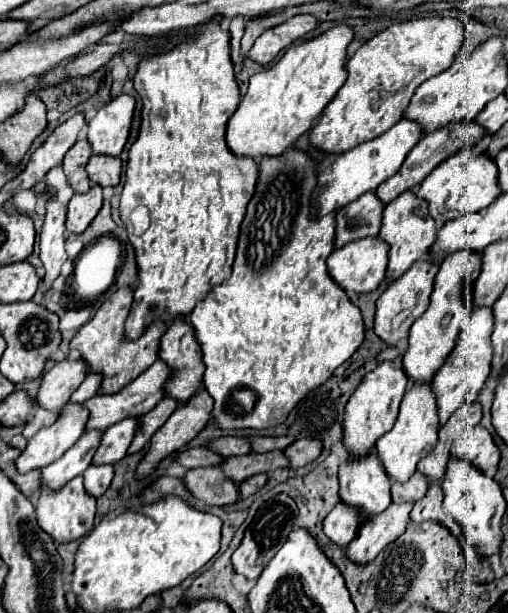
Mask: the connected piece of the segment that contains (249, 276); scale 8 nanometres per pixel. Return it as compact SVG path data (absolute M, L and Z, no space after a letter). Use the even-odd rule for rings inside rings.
M289 149L285 155L279 155L277 159L261 159L259 161L257 191L255 191L253 199L249 201L247 215L245 215L245 221L241 225L241 235L239 235L239 245L237 245L237 257L235 257L235 263L233 263L233 275L221 287L215 287L209 295L205 295L205 299L189 315L189 323L193 325L195 339L201 345L203 363L207 367L205 375L203 375L203 387L205 387L205 391L215 401L211 419L223 431L231 431L231 429L273 429L273 427L279 427L281 423L285 423L285 419L297 407L297 403L301 399L305 399L315 387L323 385L333 375L333 371L341 363L345 363L357 351L357 347L363 343L363 319L361 319L361 311L349 301L345 291L341 291L341 287L337 287L337 283L333 283L333 279L329 279L327 265L325 265L325 259L335 249L333 247L335 215L325 215L325 219L317 219L317 223L309 223L311 193L313 193L313 183L315 181L317 181L315 163L305 153L301 153L301 151ZM241 389L247 389L247 391L255 393L255 405L253 405L253 409L249 413L241 411L241 403L237 403L237 399L235 399L235 393L241 391Z

